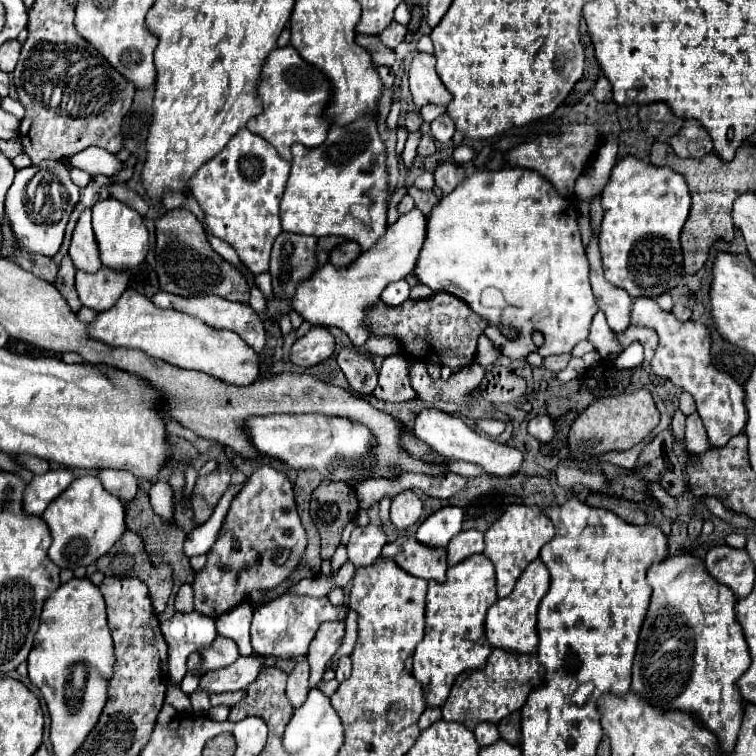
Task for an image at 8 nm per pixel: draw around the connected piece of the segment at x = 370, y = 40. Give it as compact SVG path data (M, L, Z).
M356 35L356 43L362 45L362 47L370 53L372 63L374 63L376 67L380 67L380 65L392 67L394 59L396 59L396 57L394 57L394 51L388 49L388 47L384 47L382 41L378 41L376 35Z

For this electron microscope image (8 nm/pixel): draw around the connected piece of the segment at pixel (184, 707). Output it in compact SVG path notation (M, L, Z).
M168 687L168 693L166 693L166 703L174 705L180 713L192 713L192 705L190 705L190 699L186 693L182 691L176 691L174 687Z

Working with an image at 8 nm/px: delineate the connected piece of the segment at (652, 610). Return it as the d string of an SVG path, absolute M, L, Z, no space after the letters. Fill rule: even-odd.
M692 553L670 555L664 561L654 563L648 569L646 577L652 585L652 599L638 637L638 641L646 639L646 645L636 647L630 689L640 693L644 699L652 701L652 705L656 707L688 711L700 725L708 727L720 737L720 745L724 751L730 751L736 743L744 713L744 699L738 693L736 681L750 665L750 653L744 641L744 631L734 611L736 595L730 587L710 577L704 561Z

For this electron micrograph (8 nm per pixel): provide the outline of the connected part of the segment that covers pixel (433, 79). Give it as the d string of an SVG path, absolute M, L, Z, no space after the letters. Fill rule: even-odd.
M416 53L410 63L410 71L408 71L410 93L418 107L428 103L448 105L452 99L450 91L444 87L438 73L434 71L434 65L436 65L436 57L428 53Z

